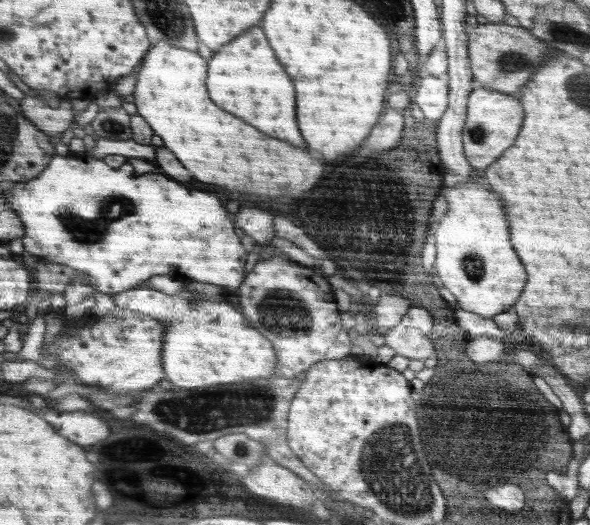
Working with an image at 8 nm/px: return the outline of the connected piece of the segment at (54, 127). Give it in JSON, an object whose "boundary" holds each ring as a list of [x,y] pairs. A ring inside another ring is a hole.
{"boundary":[[[25,96],[22,100],[22,106],[25,115],[52,136],[65,133],[67,129],[70,129],[70,125],[74,120],[69,100],[65,98],[58,109],[51,107],[47,101],[39,97]]]}

